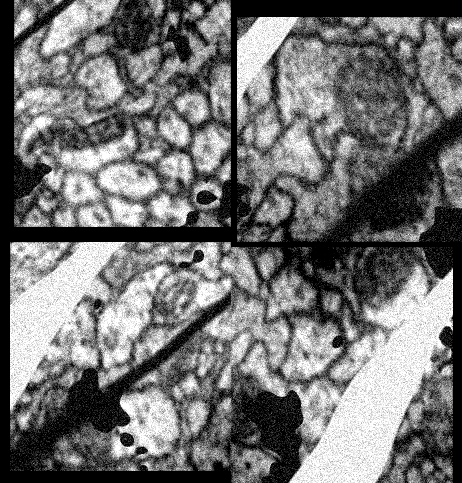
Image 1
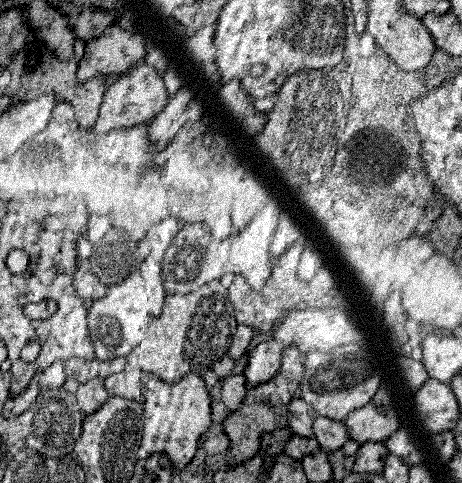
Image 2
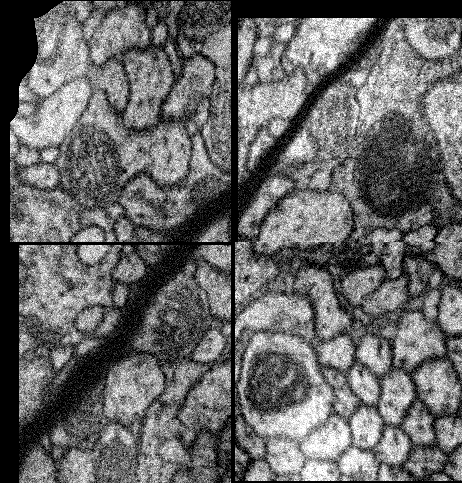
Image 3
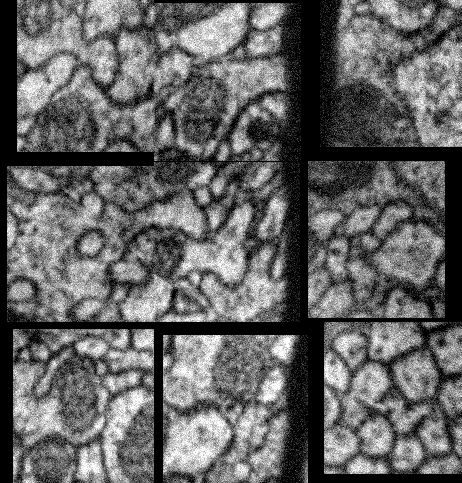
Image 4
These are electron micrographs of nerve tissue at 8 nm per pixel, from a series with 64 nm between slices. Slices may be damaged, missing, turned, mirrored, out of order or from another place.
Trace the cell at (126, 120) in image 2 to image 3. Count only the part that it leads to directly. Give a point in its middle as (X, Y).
(150, 73)

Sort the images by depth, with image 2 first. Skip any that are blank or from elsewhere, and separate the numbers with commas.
2, 1, 4, 3

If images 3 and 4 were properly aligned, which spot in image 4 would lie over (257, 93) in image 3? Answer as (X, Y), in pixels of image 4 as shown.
(251, 61)

